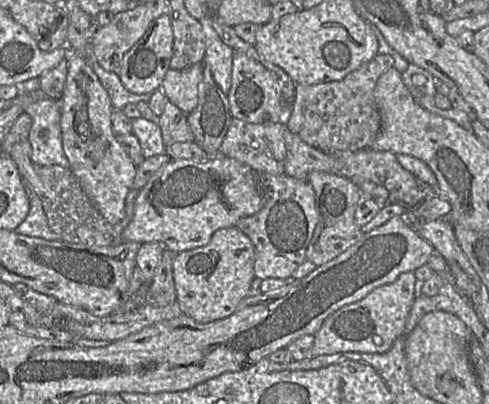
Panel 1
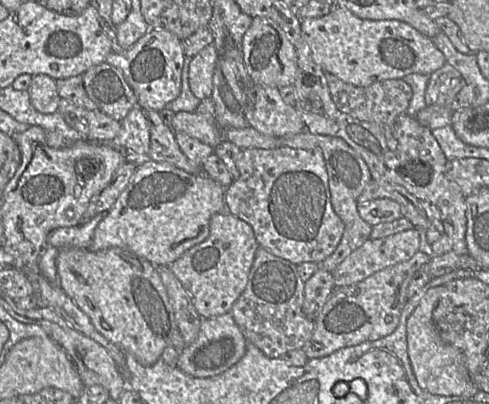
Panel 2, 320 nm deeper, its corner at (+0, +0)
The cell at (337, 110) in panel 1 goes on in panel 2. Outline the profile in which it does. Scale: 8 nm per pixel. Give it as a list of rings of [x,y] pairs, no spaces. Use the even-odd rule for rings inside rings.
[[[329,72],[324,73],[331,98],[337,109],[360,121],[379,126],[384,134],[387,147],[394,151],[397,148],[398,142],[393,137],[393,125],[399,115],[406,113],[412,97],[411,87],[402,78],[385,79],[367,87],[356,87],[340,80]]]

